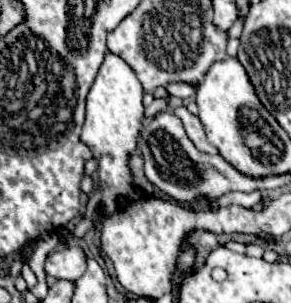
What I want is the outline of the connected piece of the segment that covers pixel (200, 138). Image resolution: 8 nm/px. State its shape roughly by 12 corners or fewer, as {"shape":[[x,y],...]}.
{"shape":[[184,106],[174,108],[188,138],[200,152],[216,154],[198,116]]}

